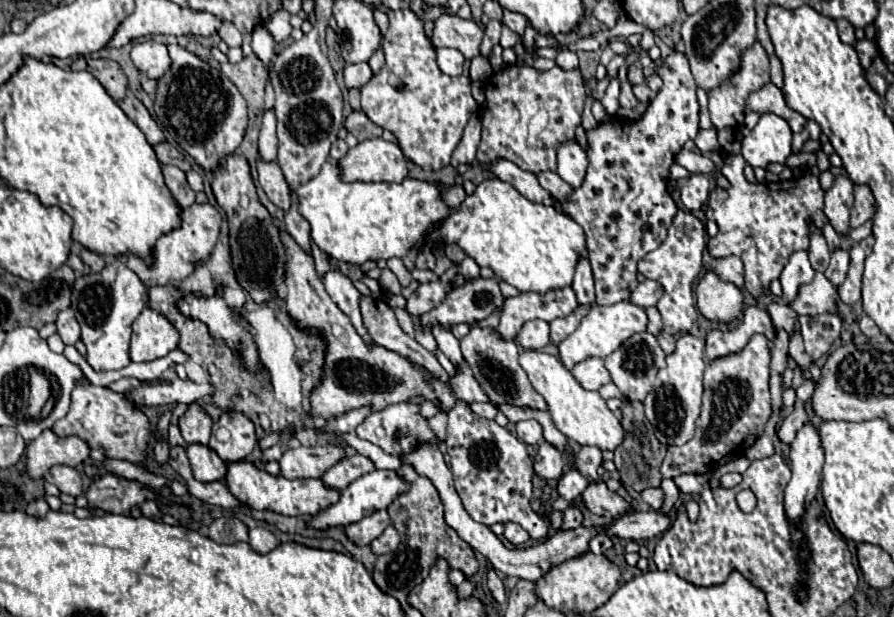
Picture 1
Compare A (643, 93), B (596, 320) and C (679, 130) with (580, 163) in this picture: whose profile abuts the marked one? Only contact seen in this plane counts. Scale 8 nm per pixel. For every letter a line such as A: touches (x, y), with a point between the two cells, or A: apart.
A: apart
B: apart
C: touches (585, 169)

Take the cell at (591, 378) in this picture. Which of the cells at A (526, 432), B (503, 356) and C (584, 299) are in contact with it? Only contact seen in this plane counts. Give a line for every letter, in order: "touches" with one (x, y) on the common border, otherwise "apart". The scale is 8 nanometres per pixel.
A: apart
B: apart
C: apart

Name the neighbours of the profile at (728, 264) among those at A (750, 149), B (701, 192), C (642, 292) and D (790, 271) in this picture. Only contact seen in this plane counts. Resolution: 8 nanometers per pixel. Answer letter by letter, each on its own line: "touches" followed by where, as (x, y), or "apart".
A: apart
B: apart
C: apart
D: apart

